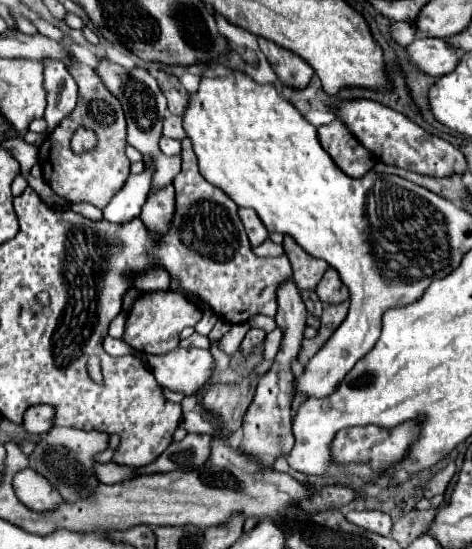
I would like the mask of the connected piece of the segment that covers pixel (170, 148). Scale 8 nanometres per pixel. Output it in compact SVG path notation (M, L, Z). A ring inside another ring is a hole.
M160 137L160 151L164 155L178 155L180 153L180 141L168 139L168 137Z

